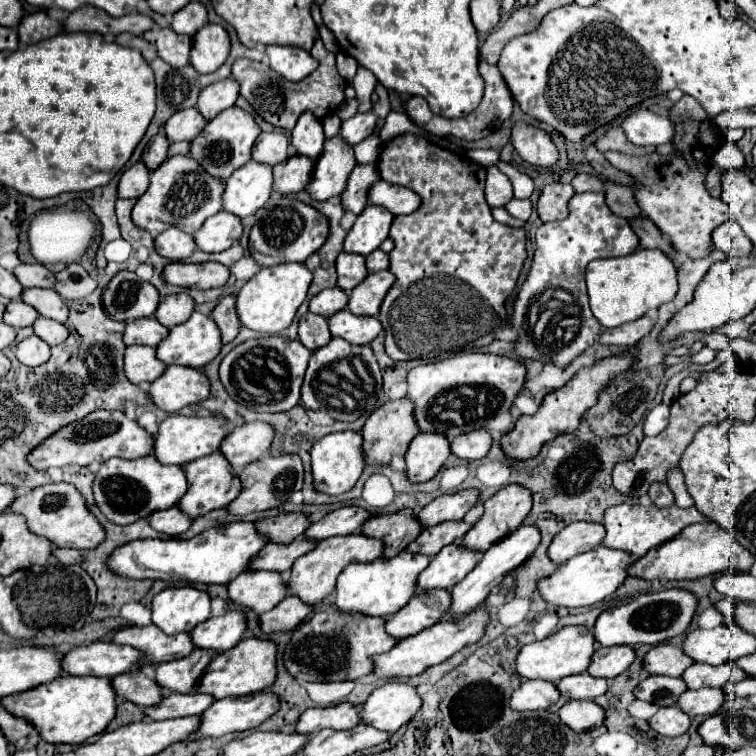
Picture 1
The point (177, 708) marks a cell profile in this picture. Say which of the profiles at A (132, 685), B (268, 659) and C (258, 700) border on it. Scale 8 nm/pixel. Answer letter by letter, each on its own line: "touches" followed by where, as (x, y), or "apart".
A: touches (156, 704)
B: touches (207, 693)
C: touches (207, 707)

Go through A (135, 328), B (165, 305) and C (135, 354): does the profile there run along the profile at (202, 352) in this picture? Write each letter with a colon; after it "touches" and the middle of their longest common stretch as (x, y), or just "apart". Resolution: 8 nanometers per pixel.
A: touches (165, 337)
B: touches (183, 322)
C: touches (159, 357)

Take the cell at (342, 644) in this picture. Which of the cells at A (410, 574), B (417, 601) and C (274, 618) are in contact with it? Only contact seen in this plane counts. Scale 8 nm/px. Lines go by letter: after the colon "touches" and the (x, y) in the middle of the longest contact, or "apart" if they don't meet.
A: touches (358, 614)
B: touches (388, 632)
C: touches (306, 619)

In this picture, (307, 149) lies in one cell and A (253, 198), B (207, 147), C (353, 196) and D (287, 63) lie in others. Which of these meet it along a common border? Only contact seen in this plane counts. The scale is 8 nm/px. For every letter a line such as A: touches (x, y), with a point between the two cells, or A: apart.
A: apart
B: apart
C: apart
D: apart

